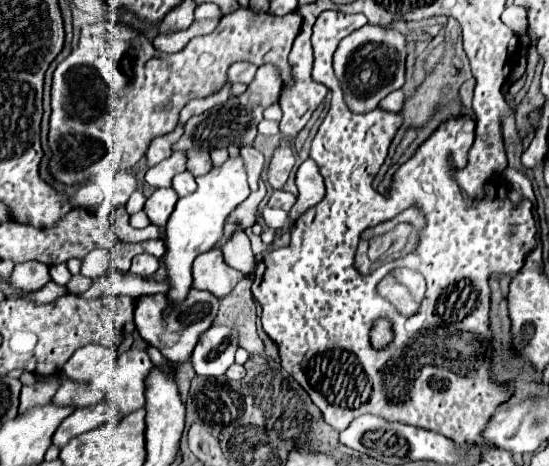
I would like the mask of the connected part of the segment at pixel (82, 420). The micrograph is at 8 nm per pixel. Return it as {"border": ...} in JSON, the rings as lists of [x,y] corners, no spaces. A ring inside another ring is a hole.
{"border":[[[100,402],[100,404],[88,406],[88,408],[78,408],[60,422],[60,426],[56,428],[56,432],[52,436],[52,444],[56,448],[64,448],[64,444],[68,444],[74,436],[84,434],[86,430],[94,430],[102,422],[116,420],[116,418],[118,418],[118,414],[114,412],[114,408],[110,408],[110,404]]]}

